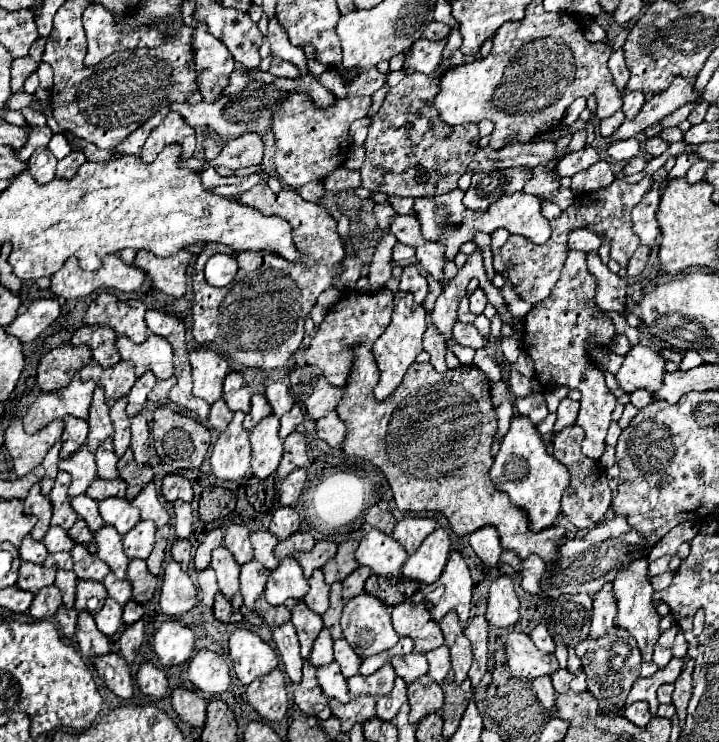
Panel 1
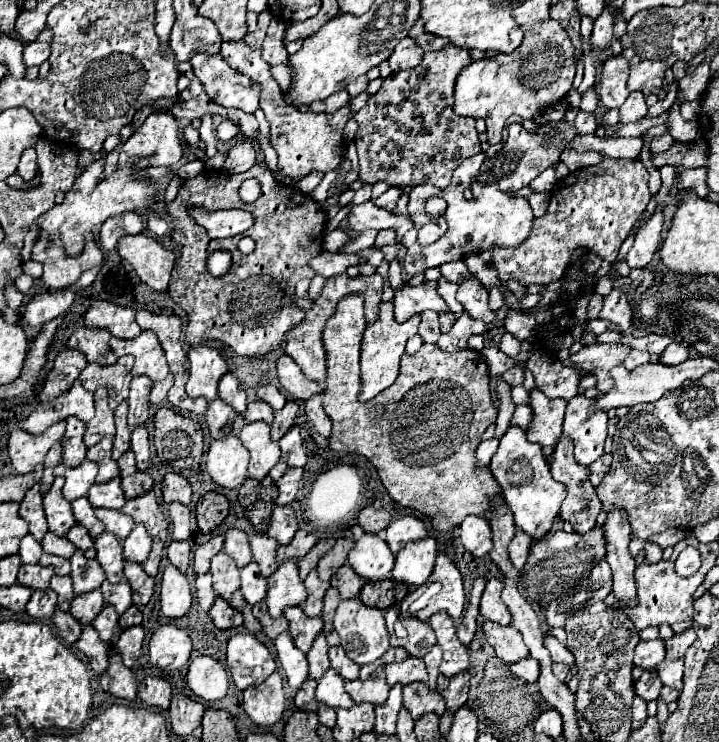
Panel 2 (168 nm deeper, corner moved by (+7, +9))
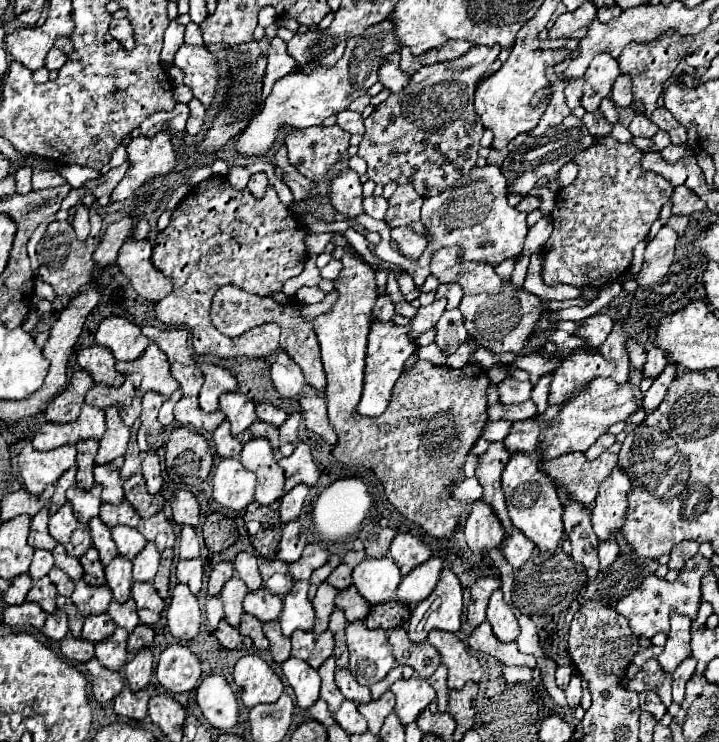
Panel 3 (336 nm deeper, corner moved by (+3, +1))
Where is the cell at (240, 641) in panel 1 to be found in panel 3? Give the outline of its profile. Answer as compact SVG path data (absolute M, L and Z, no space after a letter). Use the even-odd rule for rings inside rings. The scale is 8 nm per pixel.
M245 655L235 665L235 685L241 691L241 701L245 707L255 707L259 703L275 703L283 689L283 681L275 671L257 655Z

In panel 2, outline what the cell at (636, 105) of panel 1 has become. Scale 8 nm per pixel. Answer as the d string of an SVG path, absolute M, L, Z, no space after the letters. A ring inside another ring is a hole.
M633 91L627 101L619 107L621 111L621 123L631 123L631 121L639 121L647 115L647 103L645 103L645 97L643 93L639 91Z

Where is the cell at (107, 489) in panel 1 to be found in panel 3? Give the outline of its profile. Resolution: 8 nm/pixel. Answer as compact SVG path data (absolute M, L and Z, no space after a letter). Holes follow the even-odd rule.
M123 501L119 507L111 507L109 503L103 503L101 507L101 513L99 513L99 519L111 529L115 525L127 525L127 527L137 527L141 517L137 515L137 511L127 503Z

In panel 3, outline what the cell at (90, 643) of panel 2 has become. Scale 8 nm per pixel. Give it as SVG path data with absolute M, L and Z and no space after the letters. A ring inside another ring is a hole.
M97 659L87 661L85 667L87 667L87 673L91 675L91 693L99 703L113 701L125 687L121 675L107 671L101 663L97 663Z

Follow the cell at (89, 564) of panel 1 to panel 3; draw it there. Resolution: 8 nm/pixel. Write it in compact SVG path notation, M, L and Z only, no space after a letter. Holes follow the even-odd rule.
M81 579L75 585L71 599L77 605L77 609L83 613L83 617L93 617L93 615L107 613L109 603L113 601L113 595L111 595L111 589L107 585L87 587L87 583L83 583L83 579Z

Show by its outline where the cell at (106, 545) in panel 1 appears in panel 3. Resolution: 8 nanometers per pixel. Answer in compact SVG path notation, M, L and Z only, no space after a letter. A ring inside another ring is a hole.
M119 555L119 559L115 559L115 563L111 563L111 567L105 567L105 577L107 577L107 585L113 591L113 599L117 603L125 603L131 599L131 561L123 559Z

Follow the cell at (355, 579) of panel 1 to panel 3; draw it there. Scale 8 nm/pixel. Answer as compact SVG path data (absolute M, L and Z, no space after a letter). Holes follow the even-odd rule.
M347 587L347 591L339 591L337 599L335 599L335 607L341 609L345 613L345 619L349 623L353 621L363 621L369 615L369 607L367 603L363 603L361 595L355 591L355 587Z

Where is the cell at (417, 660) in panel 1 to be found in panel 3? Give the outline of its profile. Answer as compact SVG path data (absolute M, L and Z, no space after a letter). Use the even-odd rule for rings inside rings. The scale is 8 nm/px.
M401 679L395 681L391 687L397 703L395 703L395 713L399 715L401 725L409 725L417 721L419 713L435 699L433 687L427 683L427 679Z

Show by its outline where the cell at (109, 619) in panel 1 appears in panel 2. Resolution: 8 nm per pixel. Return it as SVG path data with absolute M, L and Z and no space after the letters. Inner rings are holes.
M105 603L103 605L103 611L93 619L93 627L99 631L99 637L109 643L115 635L115 629L117 629L117 619L119 615L115 613L115 607L111 607L111 603Z

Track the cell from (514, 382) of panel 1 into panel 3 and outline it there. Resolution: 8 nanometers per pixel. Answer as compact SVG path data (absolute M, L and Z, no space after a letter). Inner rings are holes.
M507 377L497 387L499 387L499 401L505 405L527 401L531 397L531 389L533 389L531 381L517 381L513 377Z

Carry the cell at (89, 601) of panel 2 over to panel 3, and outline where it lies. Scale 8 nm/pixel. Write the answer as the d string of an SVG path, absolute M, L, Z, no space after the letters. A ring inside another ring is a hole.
M95 615L95 617L87 617L85 625L83 625L83 639L85 641L105 641L107 637L111 637L115 631L115 625L111 623L111 619L107 619L107 615Z

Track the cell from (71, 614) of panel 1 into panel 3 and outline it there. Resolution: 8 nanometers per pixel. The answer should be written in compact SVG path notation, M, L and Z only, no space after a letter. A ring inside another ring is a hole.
M71 633L65 635L61 641L61 653L77 663L85 663L95 657L95 645L93 643L83 643L83 639L75 639Z

